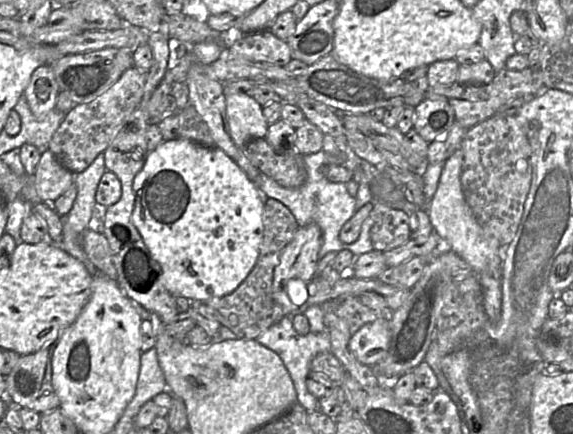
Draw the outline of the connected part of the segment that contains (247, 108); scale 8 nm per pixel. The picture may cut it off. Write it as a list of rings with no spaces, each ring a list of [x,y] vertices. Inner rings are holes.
[[[226,92],[226,113],[234,143],[244,149],[253,139],[264,138],[269,124],[261,106],[252,96]]]

